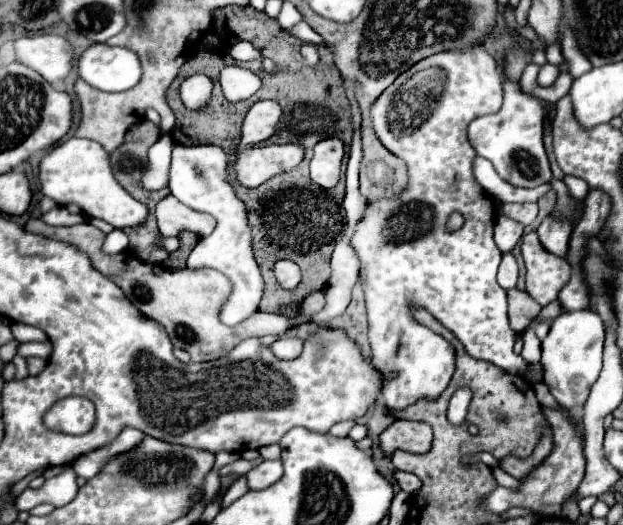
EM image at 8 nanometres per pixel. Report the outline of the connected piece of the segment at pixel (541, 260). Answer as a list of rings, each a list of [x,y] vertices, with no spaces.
[[[536,230],[523,235],[521,253],[526,267],[526,292],[540,306],[554,302],[562,286],[570,280],[572,266],[564,258],[546,254]]]

